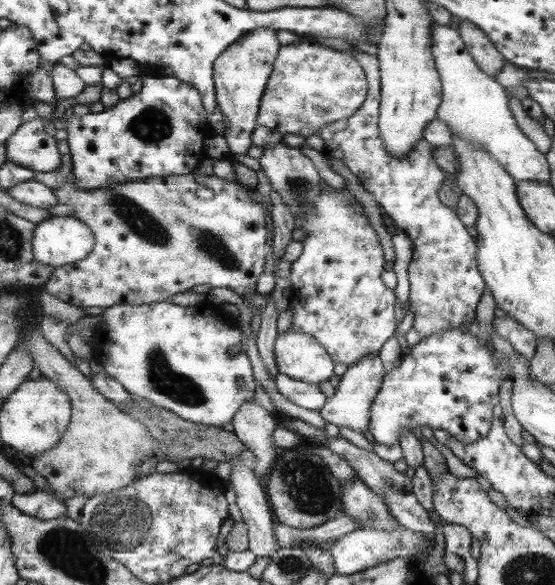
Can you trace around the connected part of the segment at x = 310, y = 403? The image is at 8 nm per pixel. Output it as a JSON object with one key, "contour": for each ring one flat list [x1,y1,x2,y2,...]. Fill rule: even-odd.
{"contour":[[280,372,273,378,280,393,304,409,319,412,327,402,327,397,318,384,295,380]]}

